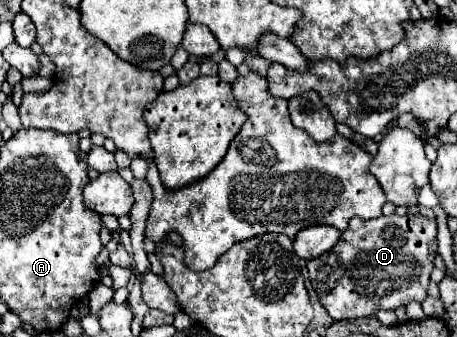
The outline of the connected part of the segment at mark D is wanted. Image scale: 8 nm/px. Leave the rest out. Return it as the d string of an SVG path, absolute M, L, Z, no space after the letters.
M391 214L373 220L353 218L333 250L307 262L311 284L317 290L321 304L325 306L325 310L333 320L365 318L365 316L375 316L377 310L395 310L413 300L423 302L427 296L429 274L437 250L435 236L437 236L435 220L429 220L421 214L405 214L405 216Z

